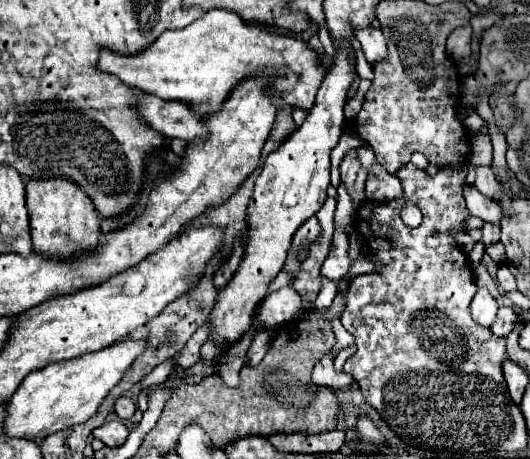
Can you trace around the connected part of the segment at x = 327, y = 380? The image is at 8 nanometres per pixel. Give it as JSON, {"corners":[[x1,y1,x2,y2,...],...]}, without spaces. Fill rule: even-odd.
{"corners":[[328,352,316,364,316,368,312,372,312,382,316,386,328,386,328,388,350,388,350,386,356,386,350,376,346,376,344,372,338,372,334,368,334,354,332,352]]}

